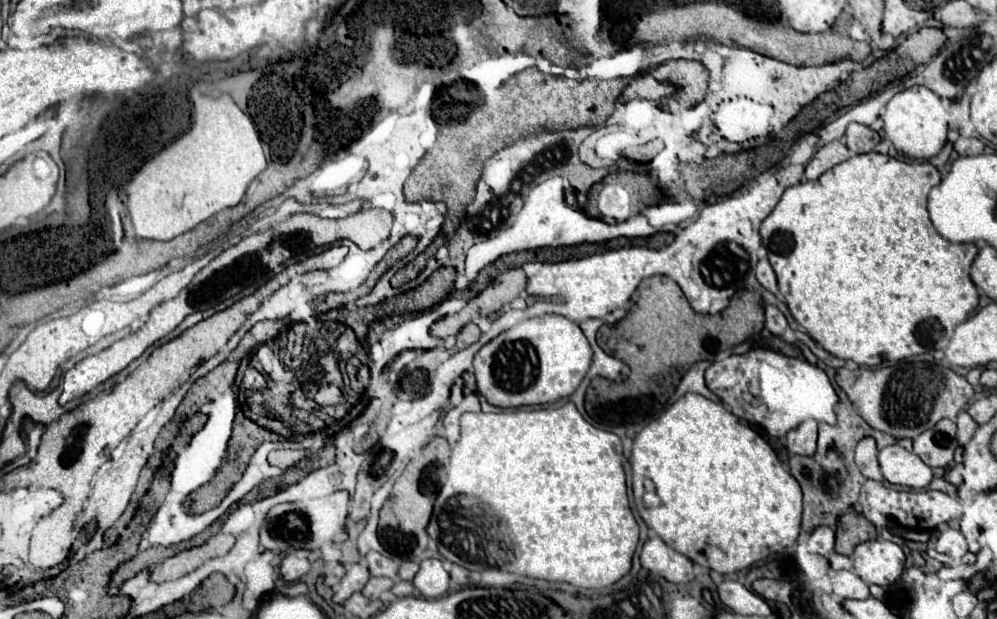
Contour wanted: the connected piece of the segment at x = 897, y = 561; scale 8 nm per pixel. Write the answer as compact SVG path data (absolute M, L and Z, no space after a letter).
M876 538L856 546L852 554L854 572L866 584L890 586L894 584L904 570L904 552L898 544Z

